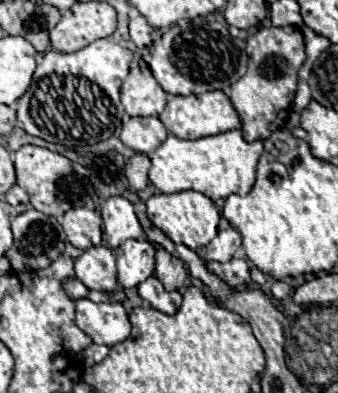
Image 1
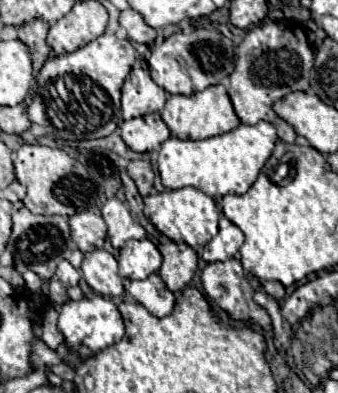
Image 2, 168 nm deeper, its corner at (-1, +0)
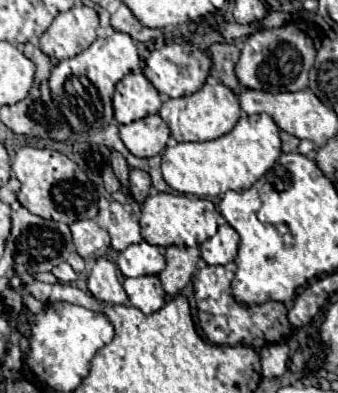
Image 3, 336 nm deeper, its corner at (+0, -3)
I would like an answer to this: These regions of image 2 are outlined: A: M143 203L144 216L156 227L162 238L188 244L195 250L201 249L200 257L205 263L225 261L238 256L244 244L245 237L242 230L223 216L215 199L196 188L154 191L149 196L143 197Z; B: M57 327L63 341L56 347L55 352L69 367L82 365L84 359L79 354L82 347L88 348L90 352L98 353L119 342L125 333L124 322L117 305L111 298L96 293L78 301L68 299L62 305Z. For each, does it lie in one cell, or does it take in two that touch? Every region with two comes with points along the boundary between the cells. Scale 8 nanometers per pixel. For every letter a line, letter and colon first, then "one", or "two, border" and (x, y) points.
A: two, border (222, 214), (218, 220), (218, 231), (200, 248)
B: one

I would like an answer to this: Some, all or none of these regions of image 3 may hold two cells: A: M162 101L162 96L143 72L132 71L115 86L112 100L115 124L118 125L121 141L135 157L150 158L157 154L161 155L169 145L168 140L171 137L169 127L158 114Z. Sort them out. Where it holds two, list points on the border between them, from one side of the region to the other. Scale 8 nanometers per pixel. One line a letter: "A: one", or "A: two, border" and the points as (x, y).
A: two, border (157, 114), (147, 114), (142, 118), (118, 125)

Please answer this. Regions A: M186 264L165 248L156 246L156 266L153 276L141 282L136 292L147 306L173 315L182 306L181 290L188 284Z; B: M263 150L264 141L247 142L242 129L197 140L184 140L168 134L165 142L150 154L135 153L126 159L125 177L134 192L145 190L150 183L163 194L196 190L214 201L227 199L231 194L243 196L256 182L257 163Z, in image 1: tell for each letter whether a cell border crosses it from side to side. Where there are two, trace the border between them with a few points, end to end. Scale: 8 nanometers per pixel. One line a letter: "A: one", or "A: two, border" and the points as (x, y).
A: two, border (154, 275), (168, 290), (180, 291)
B: two, border (145, 155), (151, 163), (147, 173), (148, 182)

